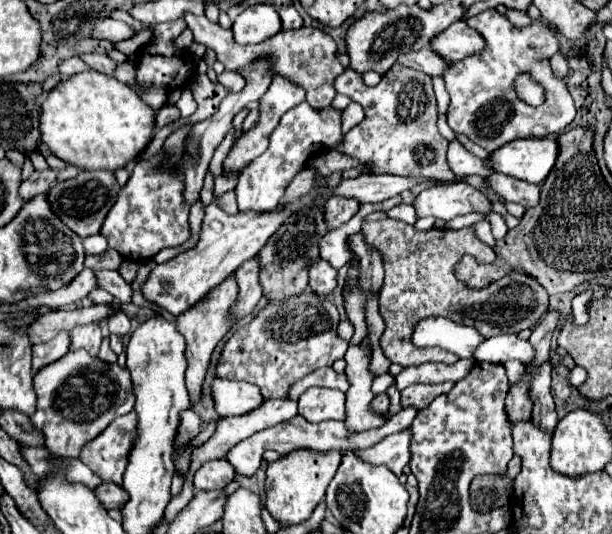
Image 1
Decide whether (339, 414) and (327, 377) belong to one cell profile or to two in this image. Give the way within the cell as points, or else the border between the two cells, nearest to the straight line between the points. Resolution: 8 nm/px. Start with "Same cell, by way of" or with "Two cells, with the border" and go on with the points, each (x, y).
Two cells, with the border (298, 401), (299, 396), (302, 396), (302, 393), (306, 392), (307, 388), (312, 387), (337, 389), (341, 392), (346, 393)

